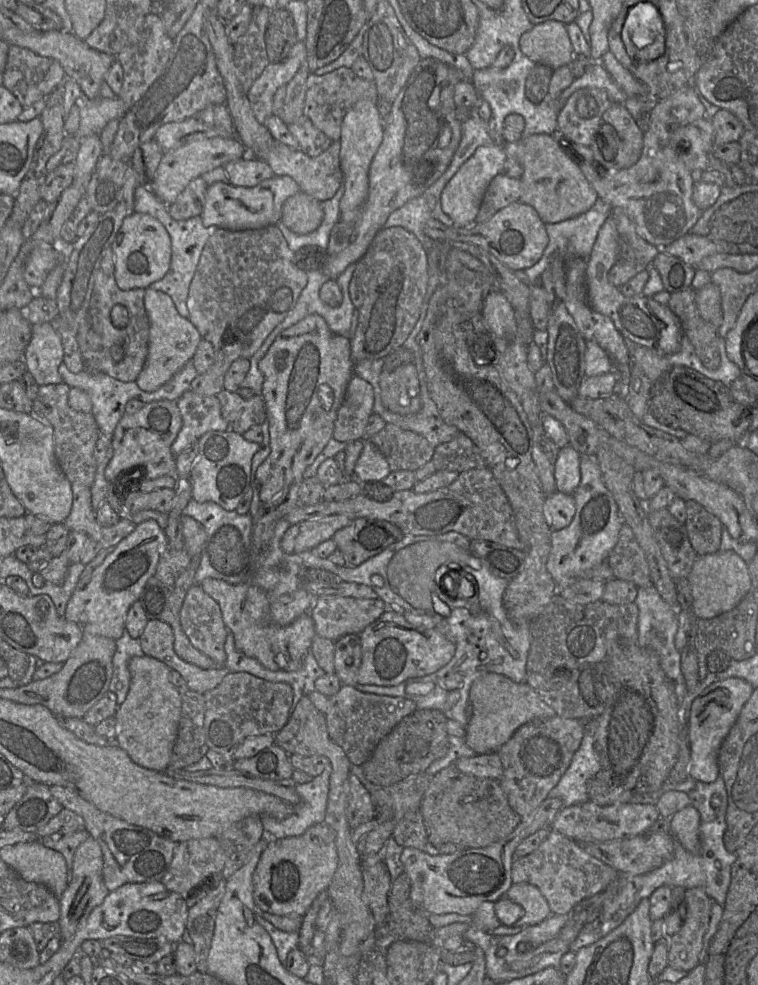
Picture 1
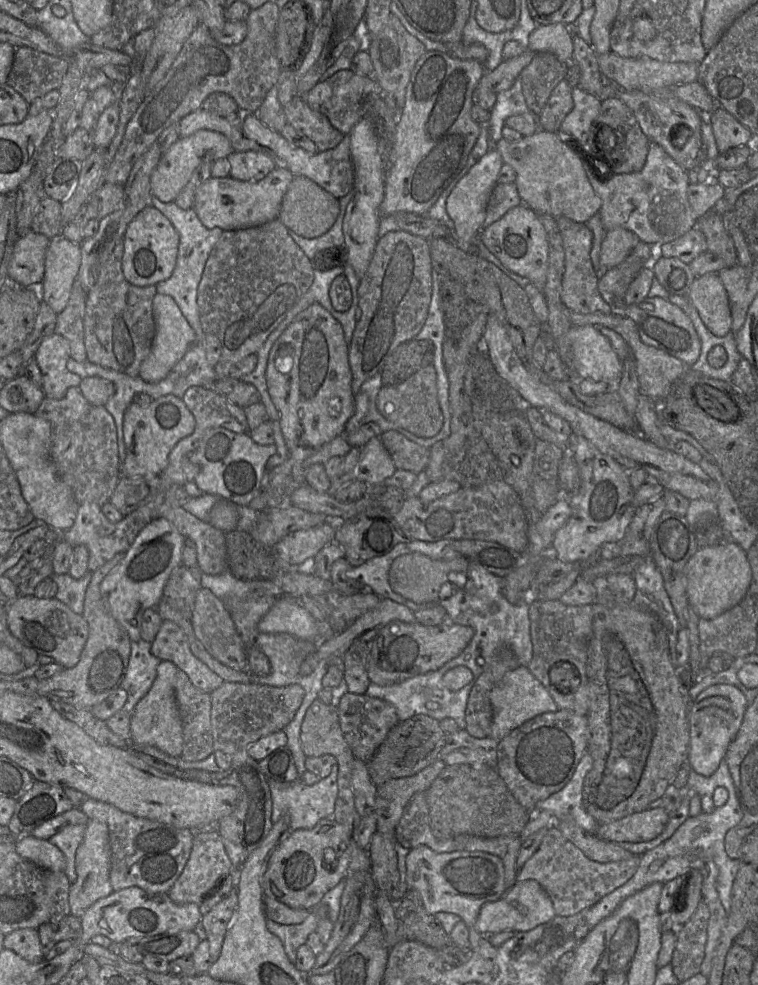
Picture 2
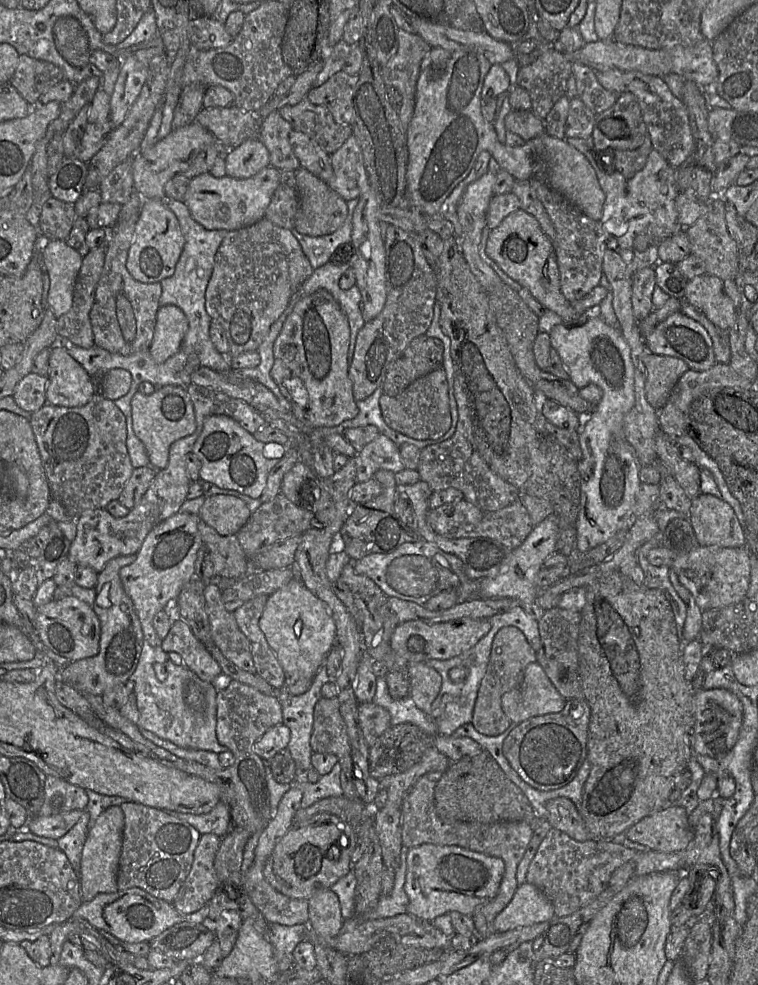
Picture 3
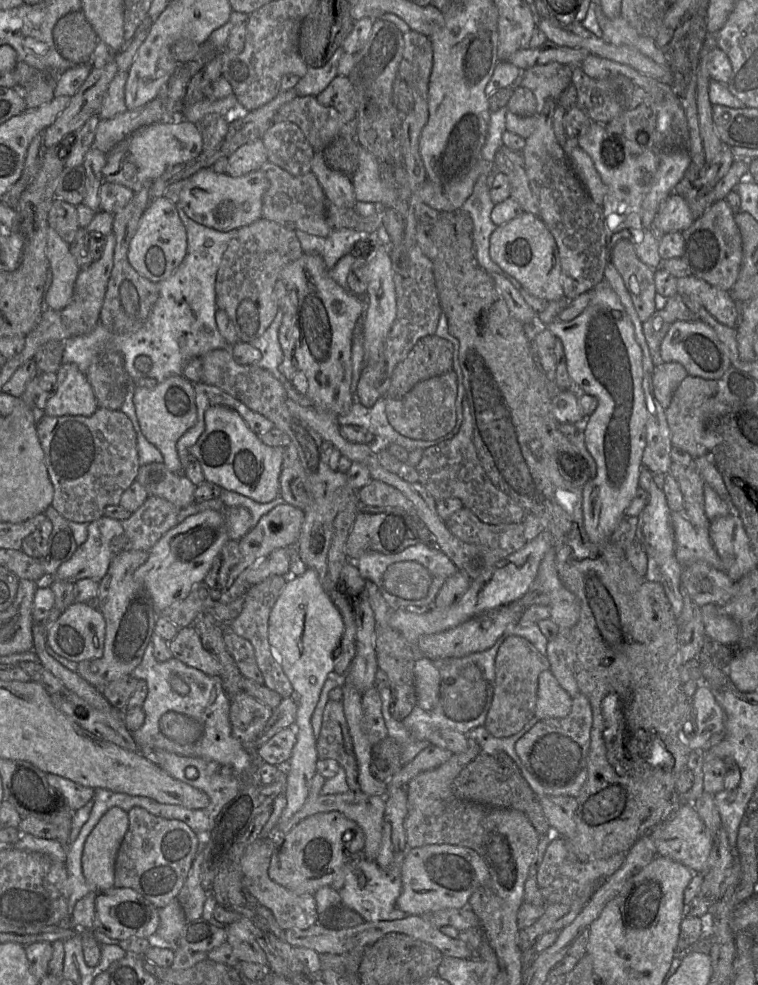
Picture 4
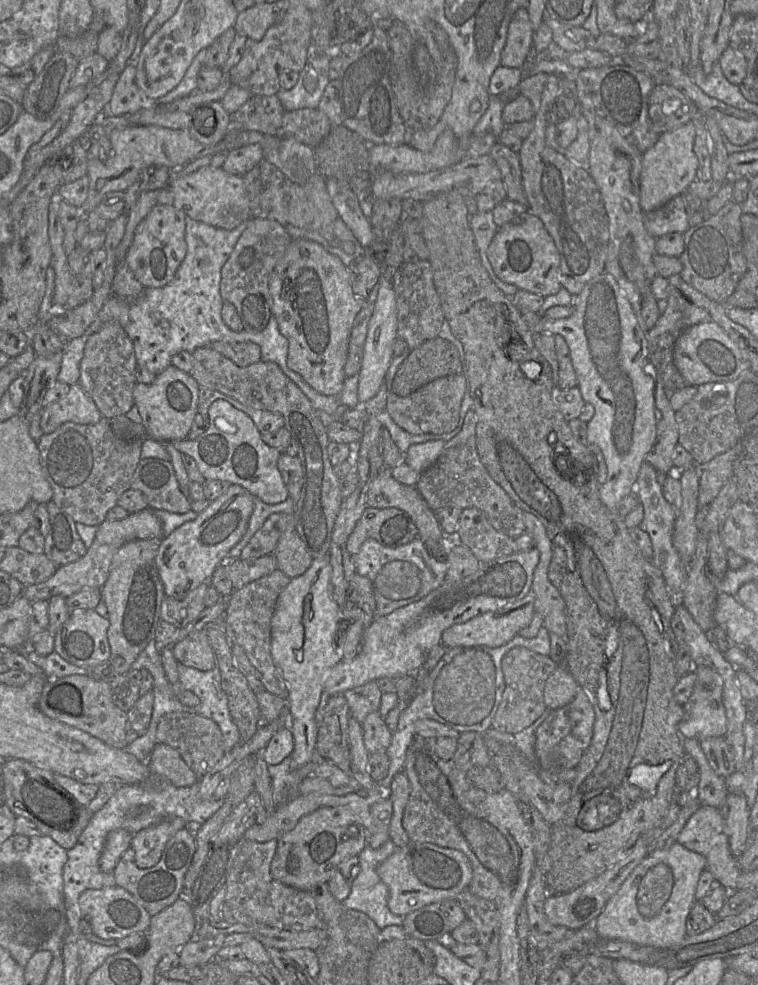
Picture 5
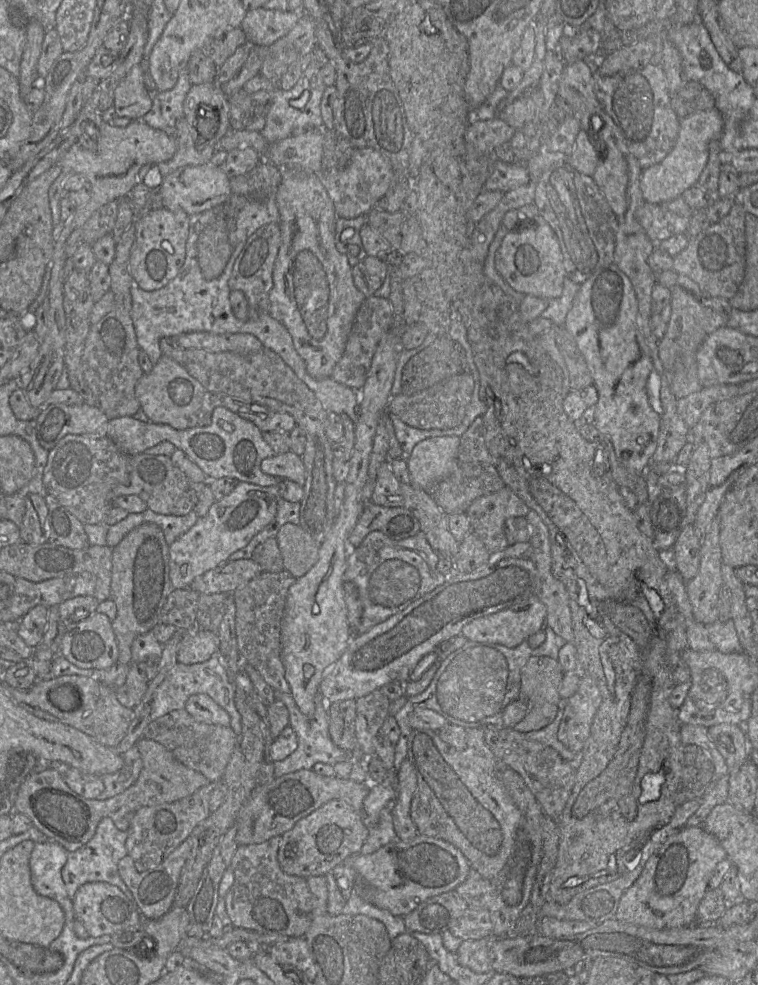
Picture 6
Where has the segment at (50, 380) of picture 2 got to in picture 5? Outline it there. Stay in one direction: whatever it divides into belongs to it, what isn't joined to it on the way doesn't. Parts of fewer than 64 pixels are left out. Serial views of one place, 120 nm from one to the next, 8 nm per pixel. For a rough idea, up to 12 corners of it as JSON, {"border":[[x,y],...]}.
{"border":[[76,383],[42,410],[49,434],[65,422],[93,425],[102,415]]}

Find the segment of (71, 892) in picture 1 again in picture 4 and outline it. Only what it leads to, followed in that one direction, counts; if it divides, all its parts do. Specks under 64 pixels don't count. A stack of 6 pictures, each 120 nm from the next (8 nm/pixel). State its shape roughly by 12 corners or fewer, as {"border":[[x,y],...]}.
{"border":[[113,807],[87,837],[81,865],[92,891],[114,887],[128,828]]}

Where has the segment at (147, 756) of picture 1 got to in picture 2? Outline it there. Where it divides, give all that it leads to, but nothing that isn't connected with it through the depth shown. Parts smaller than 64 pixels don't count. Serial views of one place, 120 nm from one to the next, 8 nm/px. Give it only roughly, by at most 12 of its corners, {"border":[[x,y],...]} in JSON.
{"border":[[157,666],[131,713],[129,740],[181,755],[178,670]]}

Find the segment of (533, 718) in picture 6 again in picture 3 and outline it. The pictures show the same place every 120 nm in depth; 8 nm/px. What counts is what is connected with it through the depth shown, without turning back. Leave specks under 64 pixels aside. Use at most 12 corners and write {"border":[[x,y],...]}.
{"border":[[517,627],[496,633],[470,722],[497,736],[512,723],[502,696],[537,652]]}

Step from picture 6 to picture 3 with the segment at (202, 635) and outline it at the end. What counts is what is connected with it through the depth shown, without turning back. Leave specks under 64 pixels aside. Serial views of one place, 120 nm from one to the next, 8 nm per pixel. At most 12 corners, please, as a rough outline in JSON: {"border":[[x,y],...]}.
{"border":[[173,617],[161,648],[204,682],[223,676],[205,645]]}

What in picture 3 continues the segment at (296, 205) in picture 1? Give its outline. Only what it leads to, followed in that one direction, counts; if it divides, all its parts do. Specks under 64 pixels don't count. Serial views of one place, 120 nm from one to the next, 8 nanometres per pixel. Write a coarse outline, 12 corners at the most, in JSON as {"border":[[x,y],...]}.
{"border":[[301,166],[294,230],[313,237],[335,232],[347,202]]}

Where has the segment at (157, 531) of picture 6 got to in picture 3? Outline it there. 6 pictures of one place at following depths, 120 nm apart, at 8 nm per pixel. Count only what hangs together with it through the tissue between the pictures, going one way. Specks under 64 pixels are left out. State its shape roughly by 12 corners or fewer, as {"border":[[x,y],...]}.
{"border":[[136,555],[98,573],[99,652],[61,667],[59,680],[102,696],[139,663],[144,635],[119,577]]}

